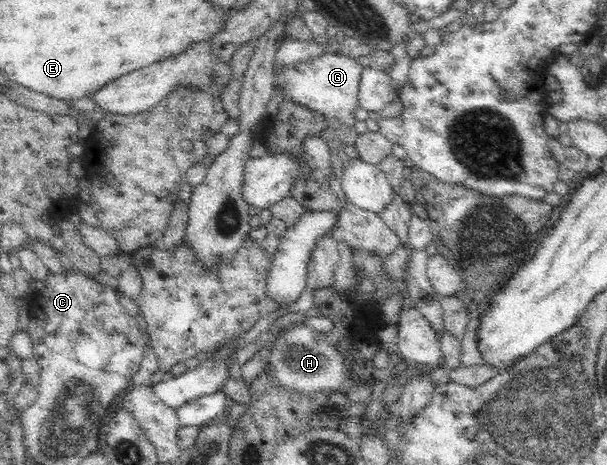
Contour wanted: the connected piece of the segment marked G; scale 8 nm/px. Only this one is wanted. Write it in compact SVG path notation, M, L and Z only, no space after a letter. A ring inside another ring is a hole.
M328 53L318 58L304 61L293 65L291 67L283 67L280 71L275 69L275 87L279 86L282 88L283 102L288 100L294 102L297 106L302 106L307 110L312 110L318 114L322 114L326 117L337 118L344 124L354 125L356 120L354 119L354 111L359 108L359 83L360 76L363 67L360 65L358 59L347 57L346 55L338 55L338 53Z

